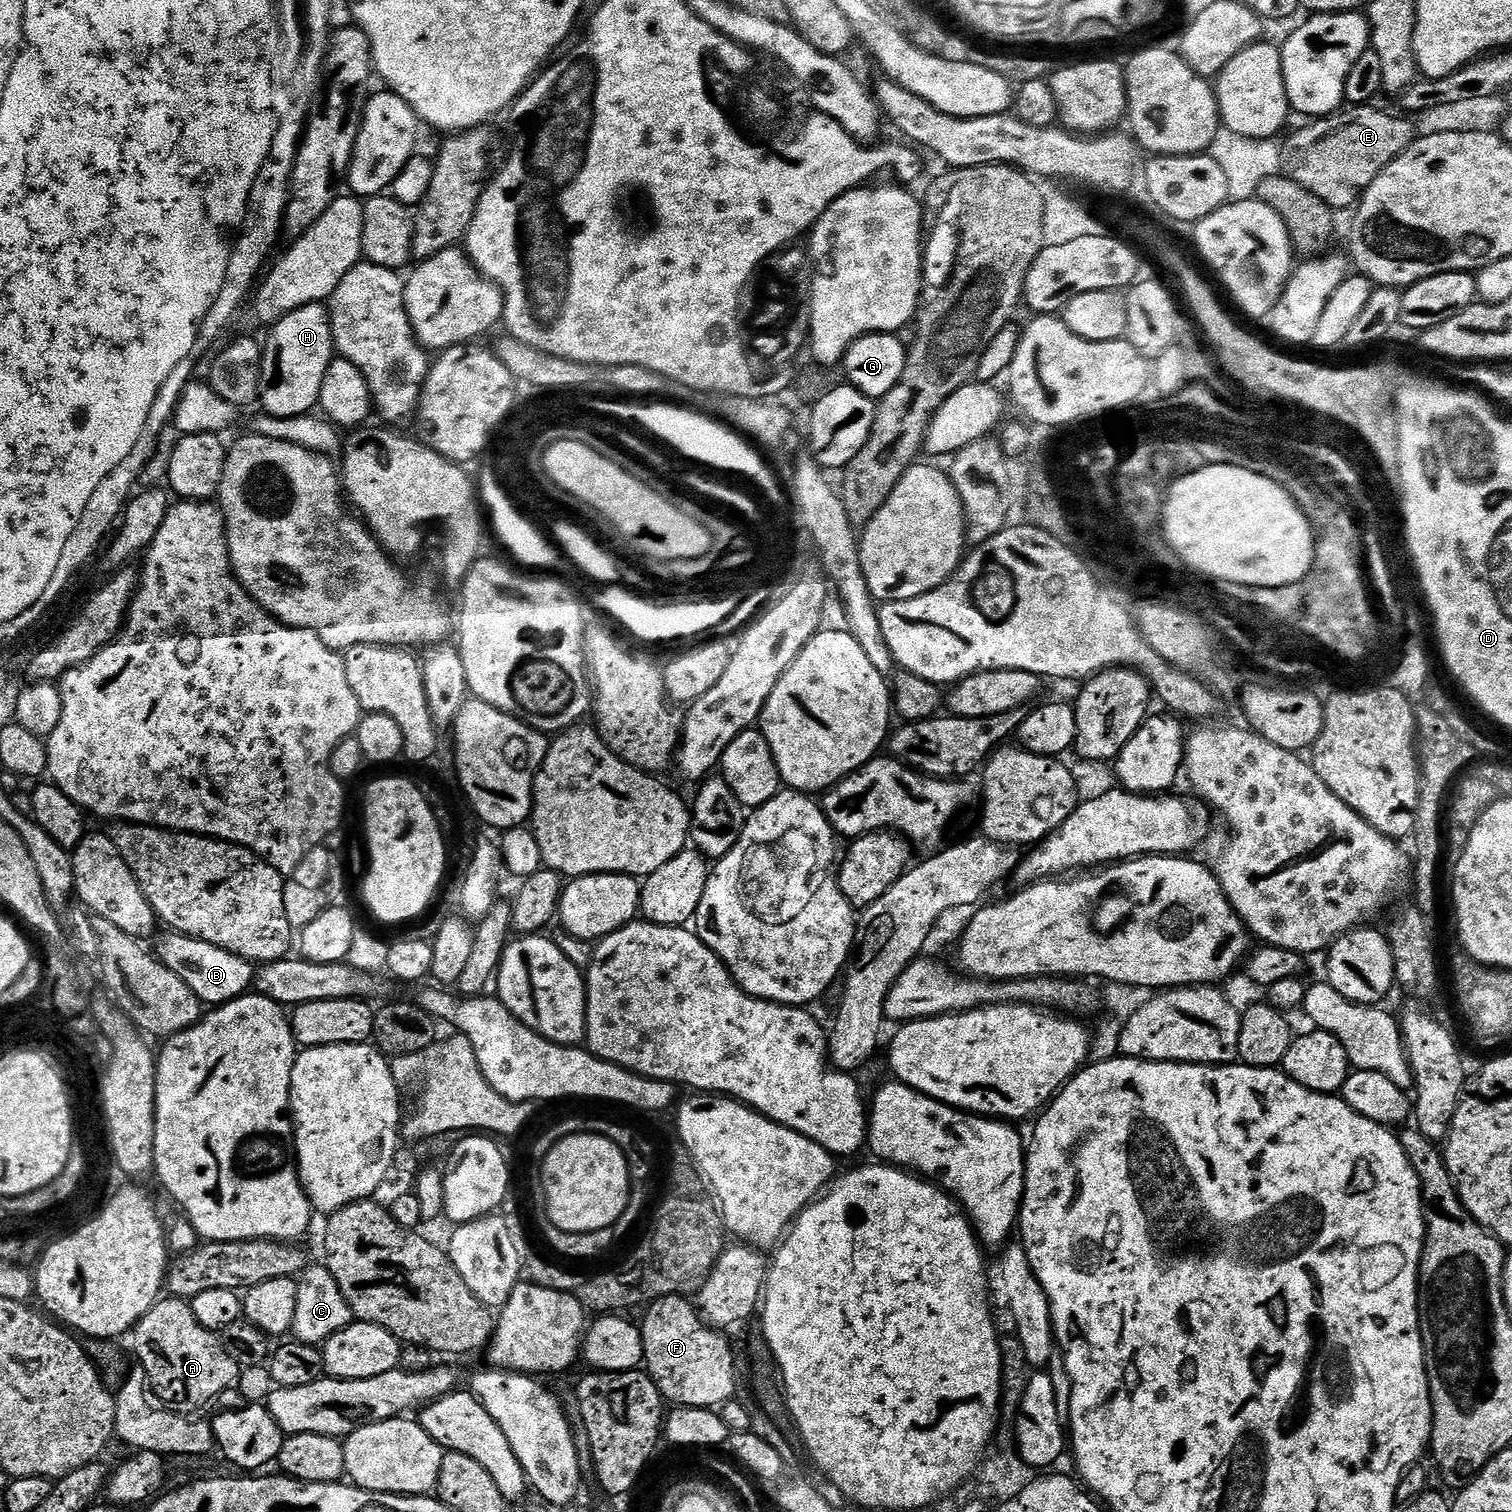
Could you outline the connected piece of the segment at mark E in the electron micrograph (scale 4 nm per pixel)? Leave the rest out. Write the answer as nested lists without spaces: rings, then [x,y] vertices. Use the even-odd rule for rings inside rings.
[[[1352,106],[1333,115],[1313,119],[1305,128],[1300,128],[1284,144],[1284,172],[1287,177],[1300,186],[1304,186],[1311,194],[1317,195],[1333,210],[1351,209],[1364,195],[1365,190],[1382,174],[1384,168],[1394,162],[1417,139],[1417,125],[1403,115],[1391,116],[1375,106]]]

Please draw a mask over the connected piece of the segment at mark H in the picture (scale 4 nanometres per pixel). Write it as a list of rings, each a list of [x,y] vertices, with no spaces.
[[[323,303],[307,304],[290,314],[283,316],[278,323],[271,325],[268,341],[262,344],[262,359],[260,361],[260,398],[259,407],[267,415],[279,419],[307,416],[319,405],[322,378],[326,378],[326,370],[334,359],[332,342],[332,318]]]

